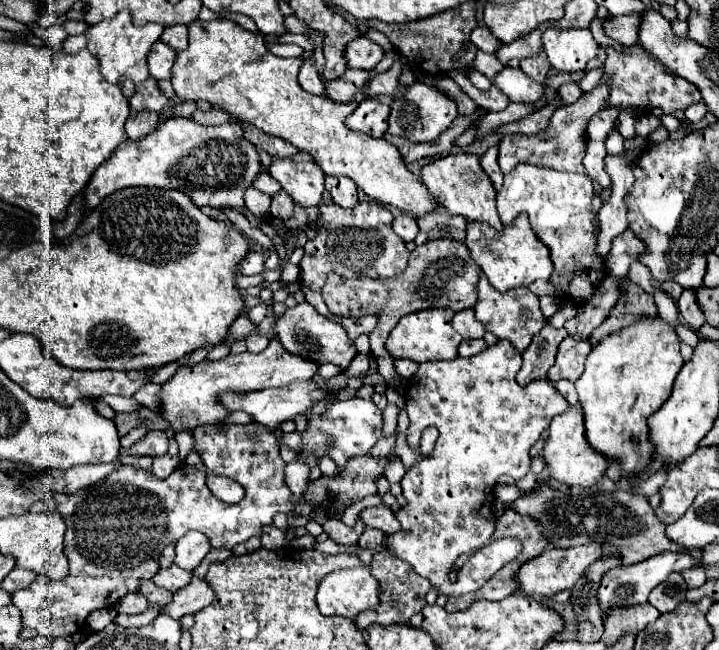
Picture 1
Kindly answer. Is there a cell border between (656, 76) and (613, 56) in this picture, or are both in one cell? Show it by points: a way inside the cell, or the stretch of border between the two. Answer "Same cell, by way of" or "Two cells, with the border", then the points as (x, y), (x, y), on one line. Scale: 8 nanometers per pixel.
Same cell, by way of (625, 75)

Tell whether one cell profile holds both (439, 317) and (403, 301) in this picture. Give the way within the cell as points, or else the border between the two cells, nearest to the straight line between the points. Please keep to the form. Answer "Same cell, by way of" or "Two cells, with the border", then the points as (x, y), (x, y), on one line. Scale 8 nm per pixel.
Two cells, with the border (394, 357), (386, 350), (385, 343), (390, 332), (406, 314), (418, 312), (418, 310), (427, 310), (428, 308), (447, 307), (450, 307), (455, 312)

